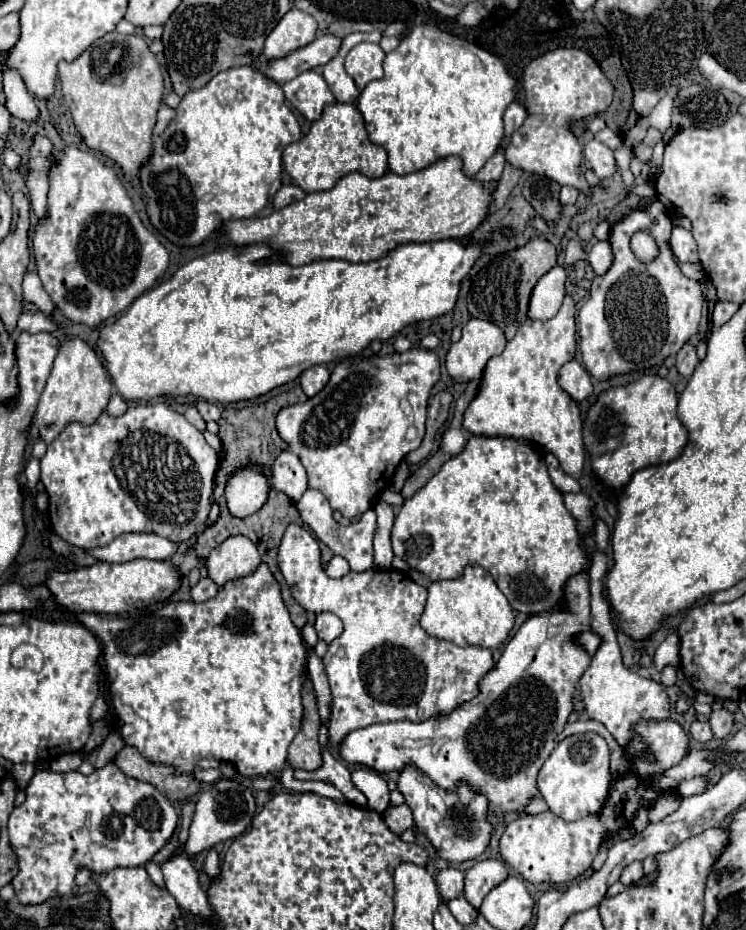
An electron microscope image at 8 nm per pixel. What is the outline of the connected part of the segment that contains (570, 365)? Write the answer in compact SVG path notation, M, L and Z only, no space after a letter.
M577 359L567 361L561 369L559 369L559 377L557 377L561 389L565 393L569 393L575 401L583 401L591 395L593 385L591 385L591 375L583 369L583 365Z

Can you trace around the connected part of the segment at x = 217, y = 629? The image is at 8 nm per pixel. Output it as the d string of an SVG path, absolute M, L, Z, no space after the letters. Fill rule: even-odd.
M259 565L255 573L233 579L225 583L219 593L205 601L205 603L193 603L193 601L179 601L179 603L167 603L161 609L153 613L145 613L133 619L123 619L123 617L107 617L99 613L77 613L75 619L87 627L93 635L99 637L103 643L103 661L105 661L105 675L107 675L107 691L109 691L109 703L113 709L115 719L115 729L121 735L123 743L129 747L135 747L149 763L159 763L159 765L173 765L177 775L189 775L195 771L197 763L201 759L217 759L217 761L227 761L237 767L237 771L243 777L253 779L255 775L267 775L267 773L279 773L281 767L287 761L287 747L297 735L301 727L301 715L303 715L303 705L301 705L301 685L303 685L303 663L305 663L305 647L301 643L299 629L291 623L289 611L285 609L285 603L281 599L281 589L279 583L273 579L269 573L267 565Z

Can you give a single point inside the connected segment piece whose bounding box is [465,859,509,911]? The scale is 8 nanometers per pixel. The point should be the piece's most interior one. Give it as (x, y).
(481, 878)

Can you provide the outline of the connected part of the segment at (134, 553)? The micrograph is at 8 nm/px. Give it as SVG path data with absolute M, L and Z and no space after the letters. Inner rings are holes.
M125 533L105 547L97 547L91 555L105 563L127 563L137 557L165 561L177 549L177 543L155 533Z

